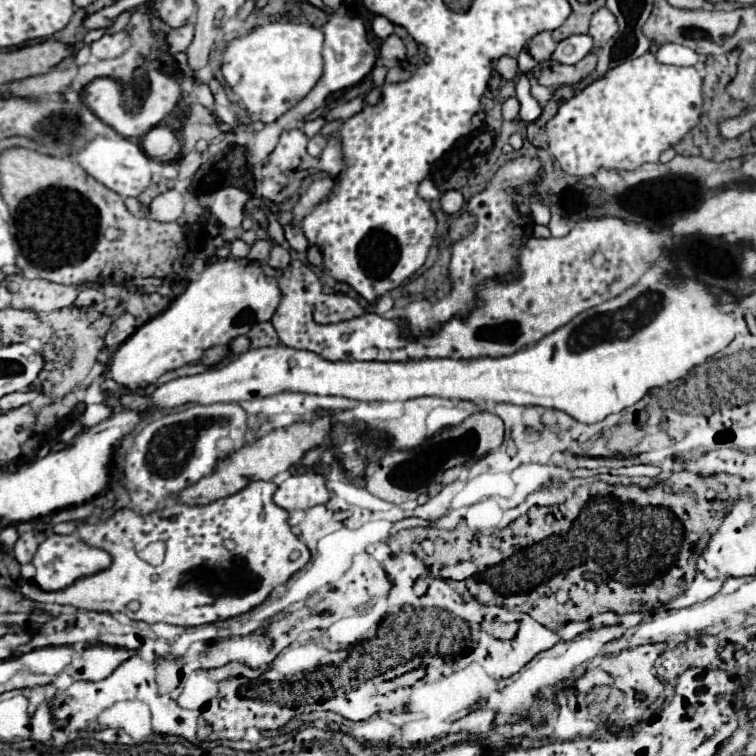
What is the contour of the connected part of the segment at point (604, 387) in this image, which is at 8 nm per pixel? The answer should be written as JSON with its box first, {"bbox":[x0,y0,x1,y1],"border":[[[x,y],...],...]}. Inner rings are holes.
{"bbox":[149,279,735,423],"border":[[[667,279],[657,283],[637,283],[621,295],[589,309],[571,319],[567,325],[545,335],[541,341],[497,359],[421,359],[403,363],[379,361],[327,361],[315,353],[291,349],[285,345],[249,349],[237,355],[229,365],[205,371],[191,377],[179,377],[163,383],[149,395],[151,411],[169,411],[185,403],[231,403],[249,397],[265,397],[281,391],[301,391],[315,395],[341,395],[357,401],[407,401],[423,395],[437,395],[451,401],[471,403],[513,403],[513,405],[539,405],[569,413],[581,423],[597,423],[607,415],[617,413],[637,403],[649,389],[663,387],[681,379],[695,365],[707,357],[723,351],[735,337],[735,321],[717,311],[715,297],[695,279]]]}

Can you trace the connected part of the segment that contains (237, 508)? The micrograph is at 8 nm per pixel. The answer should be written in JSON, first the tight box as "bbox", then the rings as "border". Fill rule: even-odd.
{"bbox":[19,481,311,627],"border":[[[251,481],[239,493],[213,501],[209,505],[189,507],[177,503],[161,511],[153,511],[149,515],[137,515],[133,509],[119,509],[113,517],[109,517],[103,523],[95,523],[95,525],[83,523],[79,529],[81,539],[93,547],[109,551],[113,557],[113,565],[107,571],[101,571],[91,577],[83,577],[75,581],[71,587],[57,593],[45,593],[35,583],[25,579],[21,579],[19,589],[31,601],[73,605],[77,609],[89,609],[89,611],[111,611],[111,613],[119,611],[133,621],[143,621],[143,623],[161,621],[179,627],[215,623],[215,621],[223,621],[247,613],[249,609],[263,603],[269,597],[269,593],[275,587],[283,585],[295,571],[305,567],[305,563],[311,557],[307,545],[291,533],[291,527],[287,525],[287,511],[273,503],[271,497],[275,489],[277,485],[271,481]],[[153,541],[163,541],[167,547],[165,561],[159,567],[151,567],[137,557],[137,553]],[[133,603],[139,605],[137,611],[131,609]]]}

